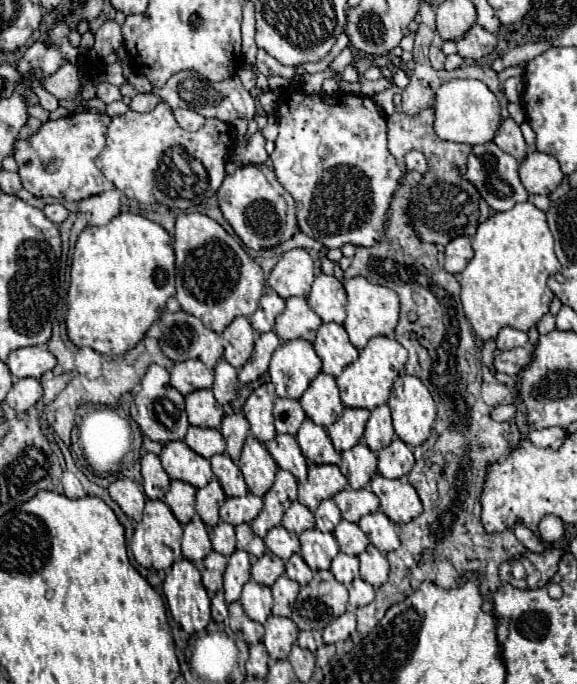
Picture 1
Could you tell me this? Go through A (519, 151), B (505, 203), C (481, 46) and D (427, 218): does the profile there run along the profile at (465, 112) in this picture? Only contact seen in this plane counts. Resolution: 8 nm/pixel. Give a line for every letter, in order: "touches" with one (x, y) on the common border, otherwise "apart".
A: touches (497, 128)
B: touches (481, 143)
C: apart
D: touches (440, 137)

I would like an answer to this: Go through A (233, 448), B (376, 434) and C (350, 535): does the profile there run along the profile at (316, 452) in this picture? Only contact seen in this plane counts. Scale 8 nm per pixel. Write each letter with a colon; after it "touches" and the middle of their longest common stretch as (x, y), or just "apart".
A: apart
B: apart
C: apart

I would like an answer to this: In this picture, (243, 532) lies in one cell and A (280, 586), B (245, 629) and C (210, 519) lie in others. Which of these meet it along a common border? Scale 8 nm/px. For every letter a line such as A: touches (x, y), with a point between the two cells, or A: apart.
A: apart
B: apart
C: apart

